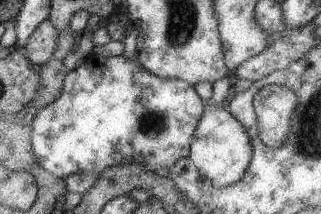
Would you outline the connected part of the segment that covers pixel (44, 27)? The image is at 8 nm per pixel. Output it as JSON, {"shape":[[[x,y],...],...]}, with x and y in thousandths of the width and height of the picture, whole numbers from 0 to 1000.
{"shape":[[[137,93],[93,159],[78,201],[72,243],[106,299],[134,308],[168,257],[181,220],[184,145],[162,117],[162,103]]]}

